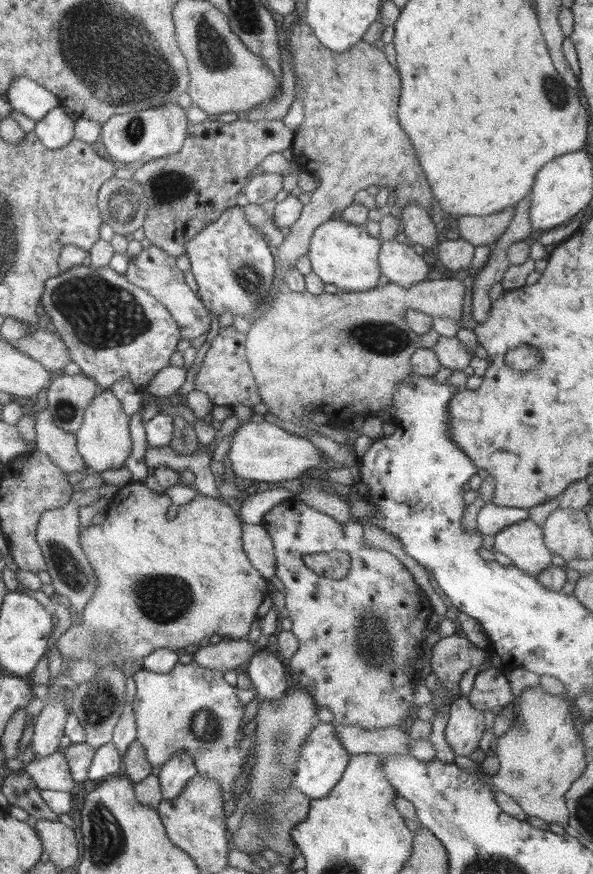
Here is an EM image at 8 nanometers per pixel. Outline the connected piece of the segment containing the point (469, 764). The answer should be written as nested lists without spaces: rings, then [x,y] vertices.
[[[469,697],[455,698],[448,711],[445,726],[445,739],[448,741],[458,768],[476,775],[482,769],[481,764],[470,759],[470,754],[479,748],[479,742],[485,729],[482,710],[476,710]]]

